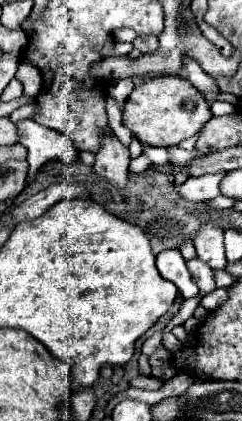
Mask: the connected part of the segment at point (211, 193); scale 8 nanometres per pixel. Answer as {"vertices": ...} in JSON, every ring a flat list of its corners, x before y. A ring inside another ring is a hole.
{"vertices":[[210,173,202,177,190,177,184,185,178,185,182,197,190,201,210,201,220,195,220,181,226,173]]}

